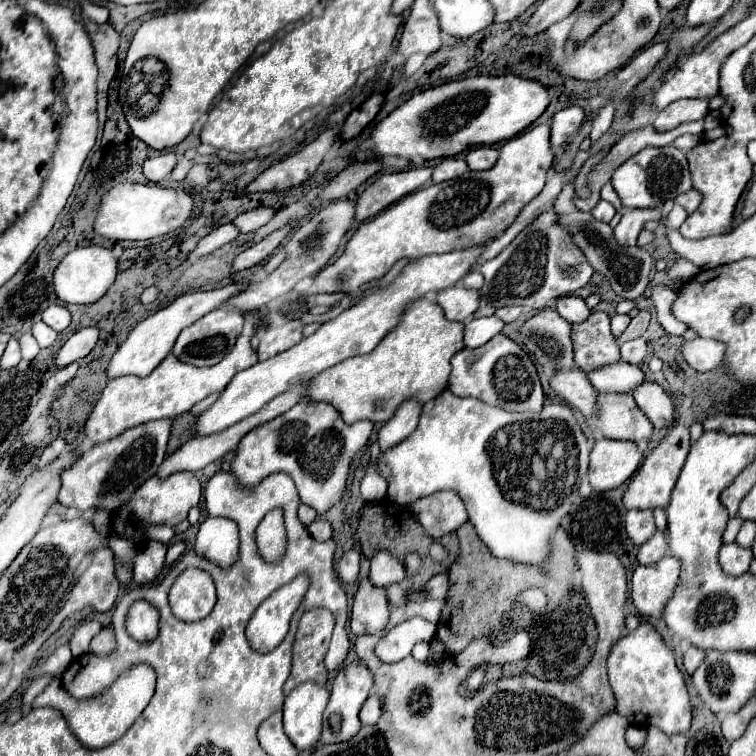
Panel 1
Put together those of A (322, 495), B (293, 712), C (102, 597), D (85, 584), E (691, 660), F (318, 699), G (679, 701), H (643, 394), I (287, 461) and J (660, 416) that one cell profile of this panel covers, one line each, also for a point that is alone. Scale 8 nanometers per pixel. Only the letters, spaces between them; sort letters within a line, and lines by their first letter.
A I
B F
C D
E
G
H J

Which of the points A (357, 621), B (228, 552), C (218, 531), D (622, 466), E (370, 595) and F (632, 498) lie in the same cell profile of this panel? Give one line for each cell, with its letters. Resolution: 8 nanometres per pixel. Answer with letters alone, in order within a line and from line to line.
A E
B C
D
F

